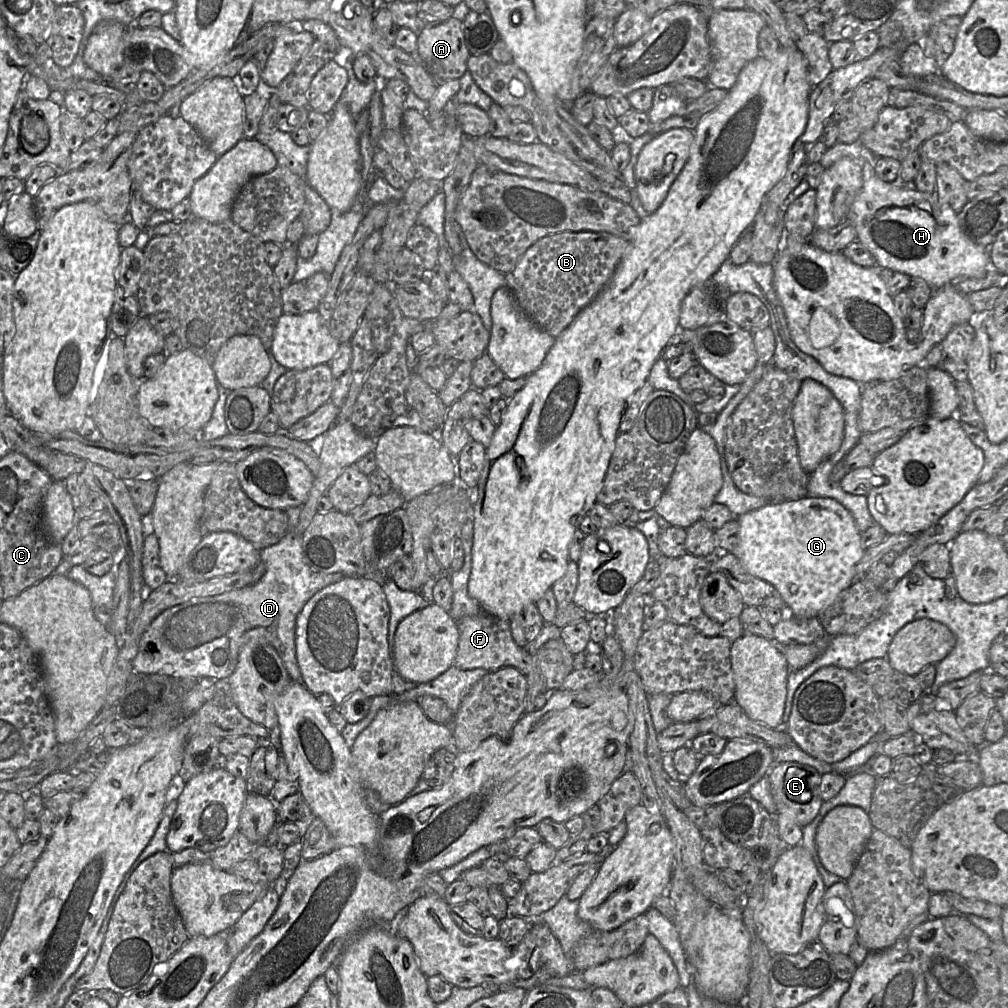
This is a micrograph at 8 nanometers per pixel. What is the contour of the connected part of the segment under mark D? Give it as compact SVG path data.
M301 509L286 510L288 532L278 543L260 551L265 573L257 582L215 596L192 598L159 614L140 639L134 671L176 678L228 679L235 671L241 648L252 639L264 638L278 653L291 680L303 683L296 659L297 616L313 595L344 576L316 572L305 562L302 535L296 532Z

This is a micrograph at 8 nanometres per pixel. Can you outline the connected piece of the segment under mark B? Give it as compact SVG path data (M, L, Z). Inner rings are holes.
M564 231L560 233L555 233L551 235L547 235L538 241L536 241L533 245L531 245L526 252L521 256L515 268L505 274L506 286L511 290L514 295L514 298L521 309L521 311L541 330L547 332L553 337L557 337L560 335L562 331L564 331L574 320L577 314L587 306L603 289L603 287L609 282L612 278L615 270L620 264L623 257L628 252L630 247L630 241L623 239L619 236L607 233L607 232L593 232L593 231L579 231L579 232L571 232Z

